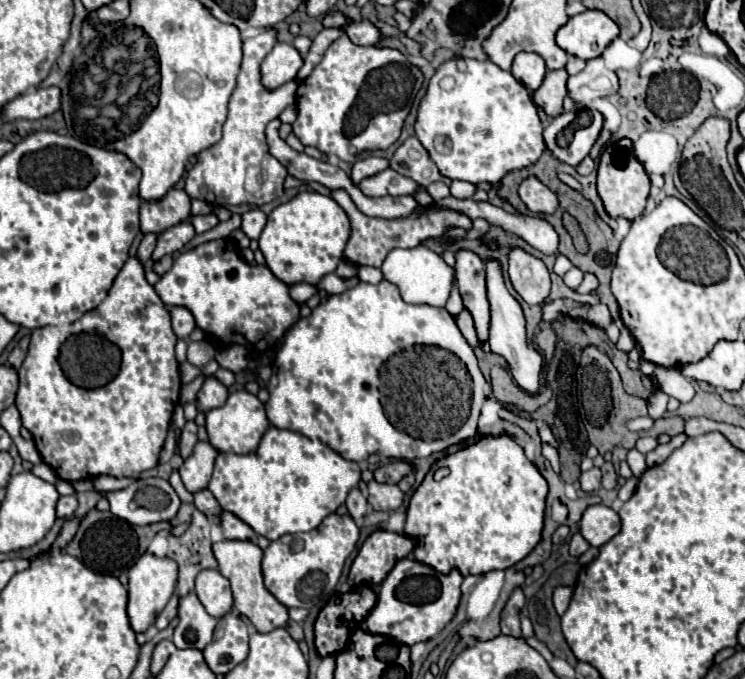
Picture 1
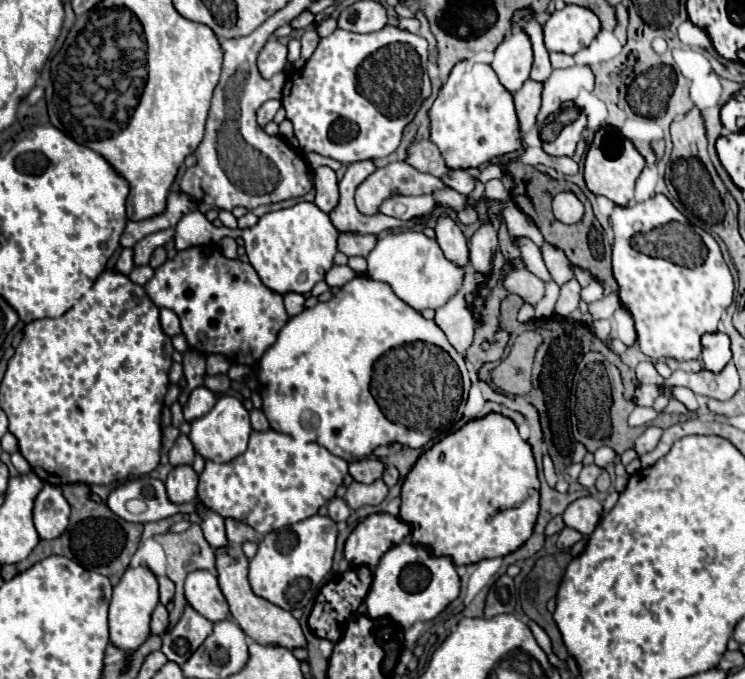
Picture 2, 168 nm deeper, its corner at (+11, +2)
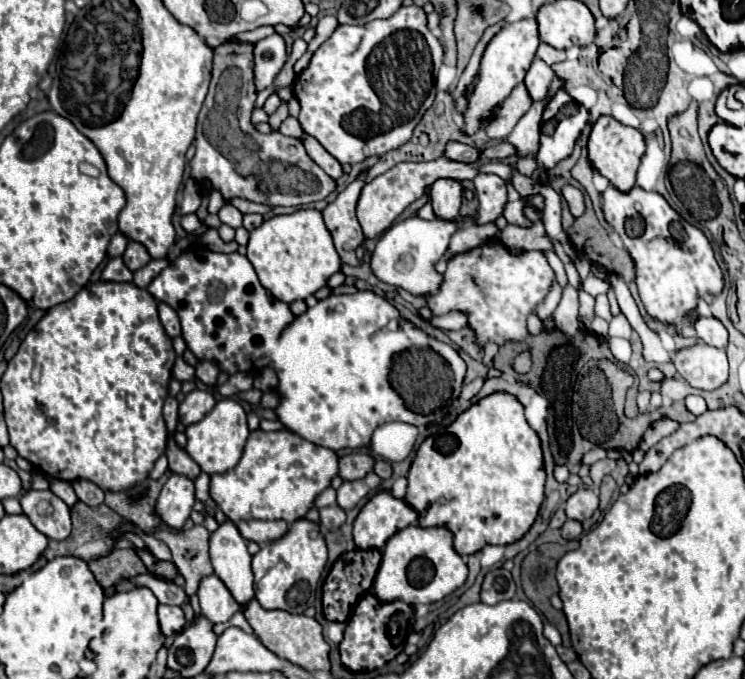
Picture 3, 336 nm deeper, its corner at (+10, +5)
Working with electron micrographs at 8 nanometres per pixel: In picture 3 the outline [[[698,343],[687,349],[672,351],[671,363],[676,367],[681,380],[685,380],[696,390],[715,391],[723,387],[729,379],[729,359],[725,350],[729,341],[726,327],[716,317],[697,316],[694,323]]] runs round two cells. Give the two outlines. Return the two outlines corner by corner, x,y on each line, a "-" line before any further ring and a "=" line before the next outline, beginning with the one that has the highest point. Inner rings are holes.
697,316
693,326
699,340
717,349
727,347
729,341
728,331
716,317
=
698,340
687,349
672,351
671,363
681,380
696,390
715,391
729,379
729,359
725,349

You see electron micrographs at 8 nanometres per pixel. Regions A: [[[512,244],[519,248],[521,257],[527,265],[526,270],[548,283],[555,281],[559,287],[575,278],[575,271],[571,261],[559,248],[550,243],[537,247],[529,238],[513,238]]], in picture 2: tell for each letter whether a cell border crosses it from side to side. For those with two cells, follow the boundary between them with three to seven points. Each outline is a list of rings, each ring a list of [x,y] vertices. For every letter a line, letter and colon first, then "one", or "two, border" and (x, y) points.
A: two, border (540, 247), (542, 260), (552, 280)

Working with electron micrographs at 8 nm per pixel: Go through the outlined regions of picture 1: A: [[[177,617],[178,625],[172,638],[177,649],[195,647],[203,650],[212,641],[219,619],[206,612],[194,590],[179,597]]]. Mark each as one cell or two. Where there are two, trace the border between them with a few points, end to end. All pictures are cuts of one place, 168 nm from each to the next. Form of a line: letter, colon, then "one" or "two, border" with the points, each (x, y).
A: one

